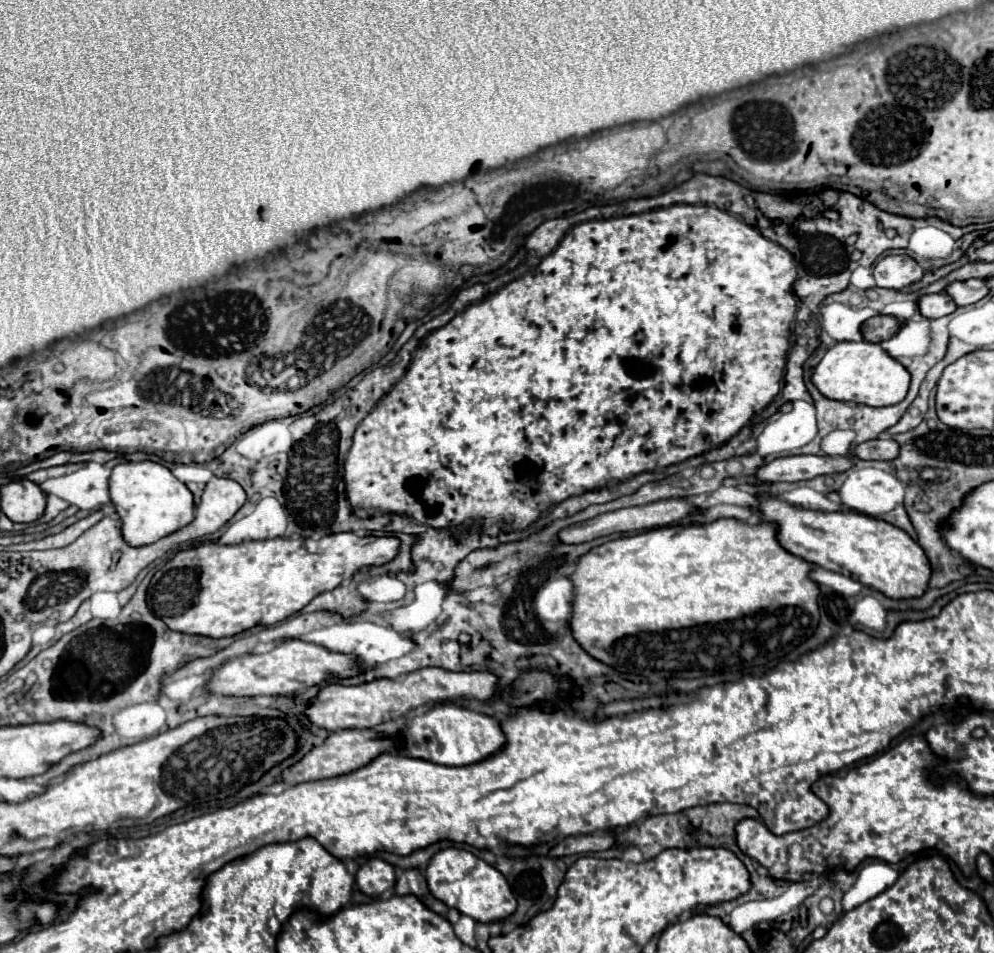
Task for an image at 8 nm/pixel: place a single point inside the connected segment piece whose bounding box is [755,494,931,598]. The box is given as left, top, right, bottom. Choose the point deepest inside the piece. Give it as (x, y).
(876, 553)

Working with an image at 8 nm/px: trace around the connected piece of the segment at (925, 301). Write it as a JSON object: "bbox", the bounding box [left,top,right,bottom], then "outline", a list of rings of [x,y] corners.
{"bbox":[917,292,957,320],"outline":[[[943,292],[941,294],[923,294],[923,296],[919,296],[917,306],[919,306],[921,316],[929,318],[929,320],[947,316],[947,314],[951,314],[957,308],[955,302]]]}

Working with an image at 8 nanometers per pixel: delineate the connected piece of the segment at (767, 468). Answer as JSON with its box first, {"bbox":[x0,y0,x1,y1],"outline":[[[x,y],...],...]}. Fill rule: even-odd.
{"bbox":[755,456,851,482],"outline":[[[787,456],[787,458],[775,458],[757,468],[755,478],[765,482],[803,482],[823,474],[845,472],[849,466],[851,466],[849,458]]]}

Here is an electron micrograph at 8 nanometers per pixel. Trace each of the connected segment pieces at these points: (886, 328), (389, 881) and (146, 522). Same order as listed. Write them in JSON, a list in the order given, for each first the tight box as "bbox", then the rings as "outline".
[{"bbox":[861,316,899,342],"outline":[[[873,316],[861,324],[861,334],[867,342],[883,342],[899,330],[899,320],[893,316]]]},{"bbox":[355,858,395,896],"outline":[[[369,858],[355,874],[355,880],[361,888],[361,892],[369,896],[379,896],[385,890],[395,886],[395,866],[381,860],[381,858]]]},{"bbox":[109,460,193,546],"outline":[[[145,460],[145,462],[123,462],[117,464],[109,476],[109,490],[115,510],[121,518],[123,538],[131,546],[153,544],[163,536],[177,532],[193,520],[193,494],[179,482],[169,468]]]}]

